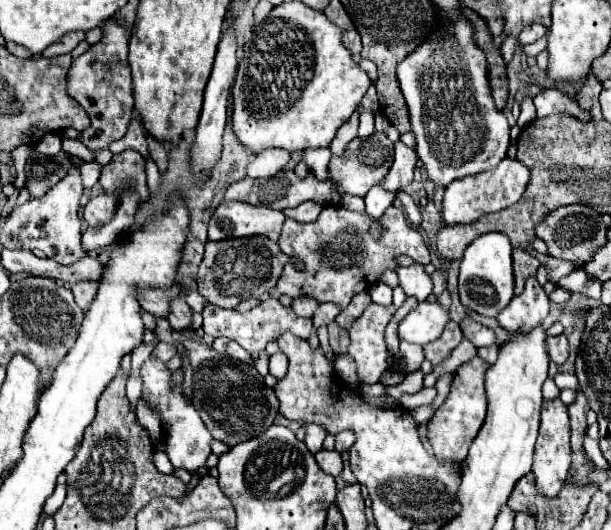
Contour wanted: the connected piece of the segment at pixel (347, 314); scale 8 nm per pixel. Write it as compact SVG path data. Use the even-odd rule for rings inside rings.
M364 290L364 292L360 292L360 294L356 294L352 300L350 300L350 304L336 316L336 324L340 326L340 328L344 328L344 330L348 330L352 324L354 324L354 320L364 312L364 308L370 304L370 294Z

